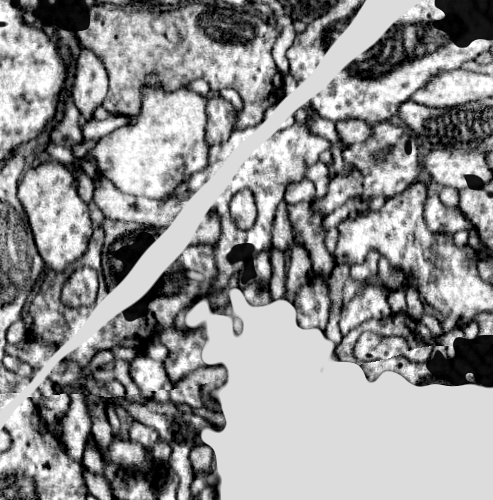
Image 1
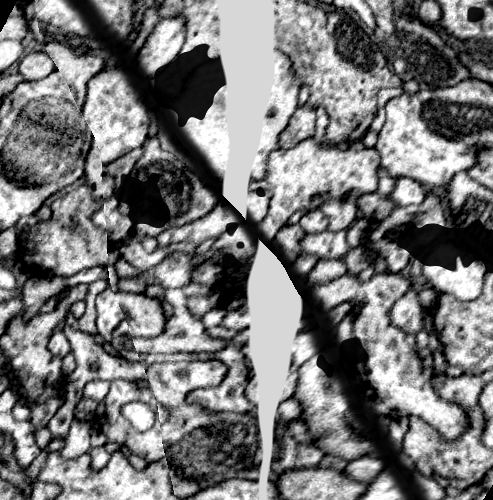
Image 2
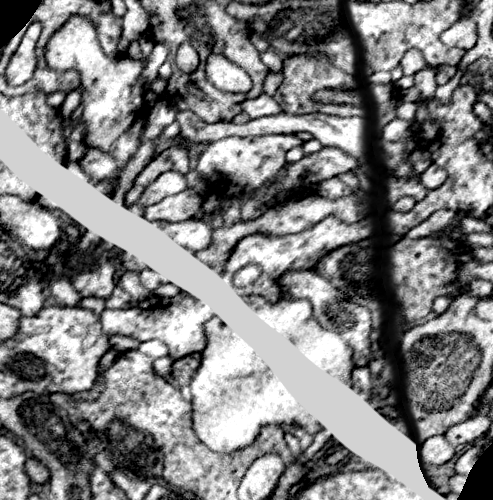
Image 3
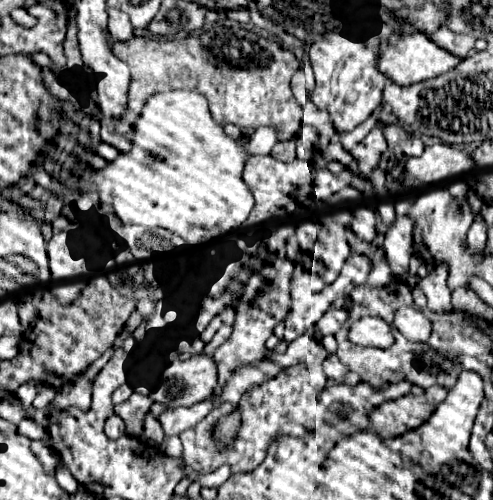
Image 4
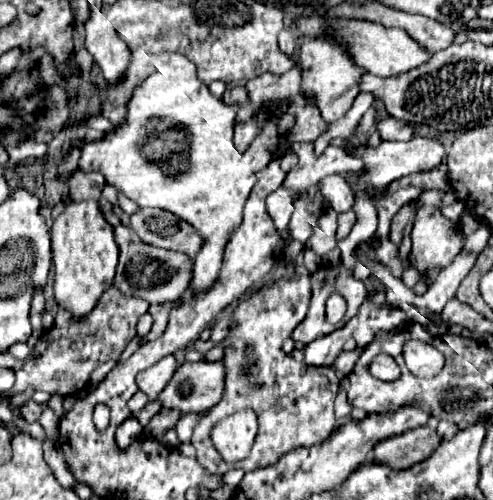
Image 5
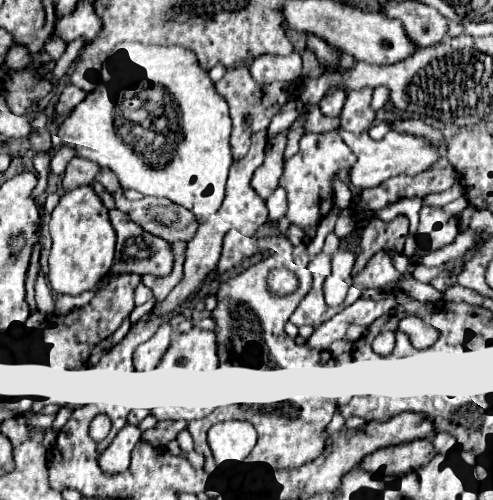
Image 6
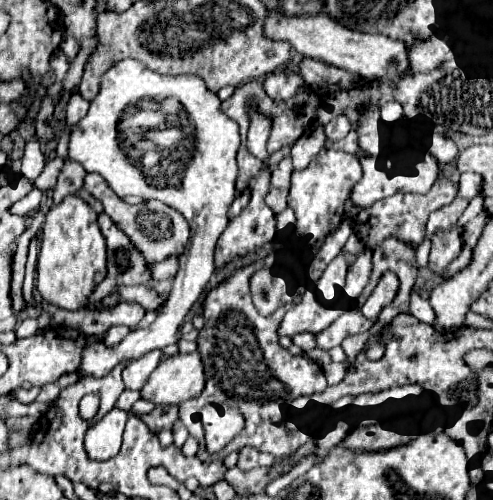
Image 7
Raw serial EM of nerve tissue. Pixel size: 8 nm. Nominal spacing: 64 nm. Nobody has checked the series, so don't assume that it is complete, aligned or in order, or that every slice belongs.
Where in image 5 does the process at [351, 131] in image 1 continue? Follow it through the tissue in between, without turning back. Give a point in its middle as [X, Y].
[390, 131]

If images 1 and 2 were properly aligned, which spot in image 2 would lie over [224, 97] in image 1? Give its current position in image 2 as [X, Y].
[315, 110]

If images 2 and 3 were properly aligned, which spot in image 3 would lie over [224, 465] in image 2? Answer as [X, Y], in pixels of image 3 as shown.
[315, 8]

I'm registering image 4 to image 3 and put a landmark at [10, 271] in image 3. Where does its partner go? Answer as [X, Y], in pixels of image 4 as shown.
[437, 113]

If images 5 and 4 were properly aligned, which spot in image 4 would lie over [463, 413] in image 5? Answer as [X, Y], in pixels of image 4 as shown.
[451, 379]

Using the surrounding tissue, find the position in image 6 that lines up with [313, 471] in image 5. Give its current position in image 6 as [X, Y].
[312, 481]

